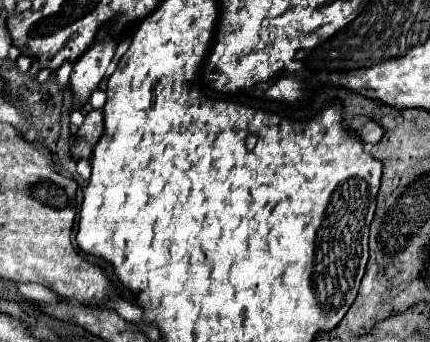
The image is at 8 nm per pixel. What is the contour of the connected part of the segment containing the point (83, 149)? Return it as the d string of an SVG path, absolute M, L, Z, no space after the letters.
M90 110L84 118L84 124L80 126L78 134L76 134L76 142L72 144L70 152L74 158L88 158L94 150L94 146L98 144L100 136L104 132L104 114L102 110Z

